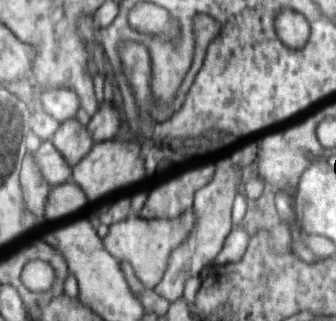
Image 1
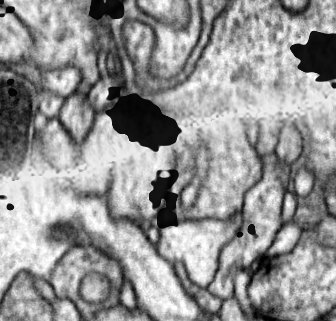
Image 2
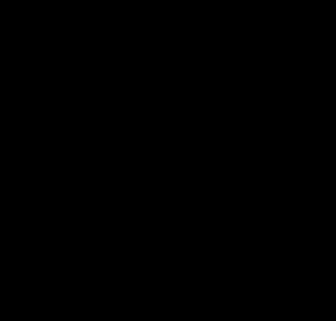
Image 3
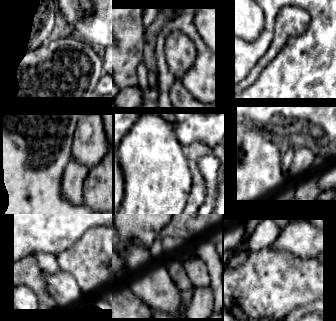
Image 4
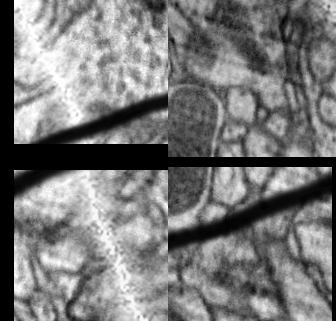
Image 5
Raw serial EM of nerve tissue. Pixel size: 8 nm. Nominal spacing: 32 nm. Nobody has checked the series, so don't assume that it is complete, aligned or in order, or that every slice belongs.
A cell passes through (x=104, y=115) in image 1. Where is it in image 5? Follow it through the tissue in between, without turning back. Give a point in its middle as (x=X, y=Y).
(x=278, y=123)

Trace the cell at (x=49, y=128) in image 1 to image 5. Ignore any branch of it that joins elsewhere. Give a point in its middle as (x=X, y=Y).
(x=233, y=131)

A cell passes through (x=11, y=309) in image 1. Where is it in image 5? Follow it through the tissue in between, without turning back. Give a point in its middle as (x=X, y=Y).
(x=191, y=309)

